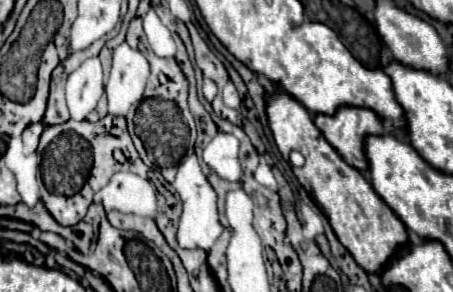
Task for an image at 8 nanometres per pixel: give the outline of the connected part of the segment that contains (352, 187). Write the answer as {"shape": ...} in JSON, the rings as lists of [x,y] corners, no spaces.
{"shape":[[[275,87],[273,93],[265,95],[267,123],[279,153],[287,159],[291,151],[299,151],[305,157],[303,167],[295,167],[293,173],[303,185],[303,189],[315,199],[315,203],[327,215],[335,235],[355,257],[355,261],[365,271],[379,271],[399,245],[407,243],[407,231],[395,211],[373,191],[365,175],[343,161],[343,157],[329,145],[313,123],[313,115],[289,93]]]}

